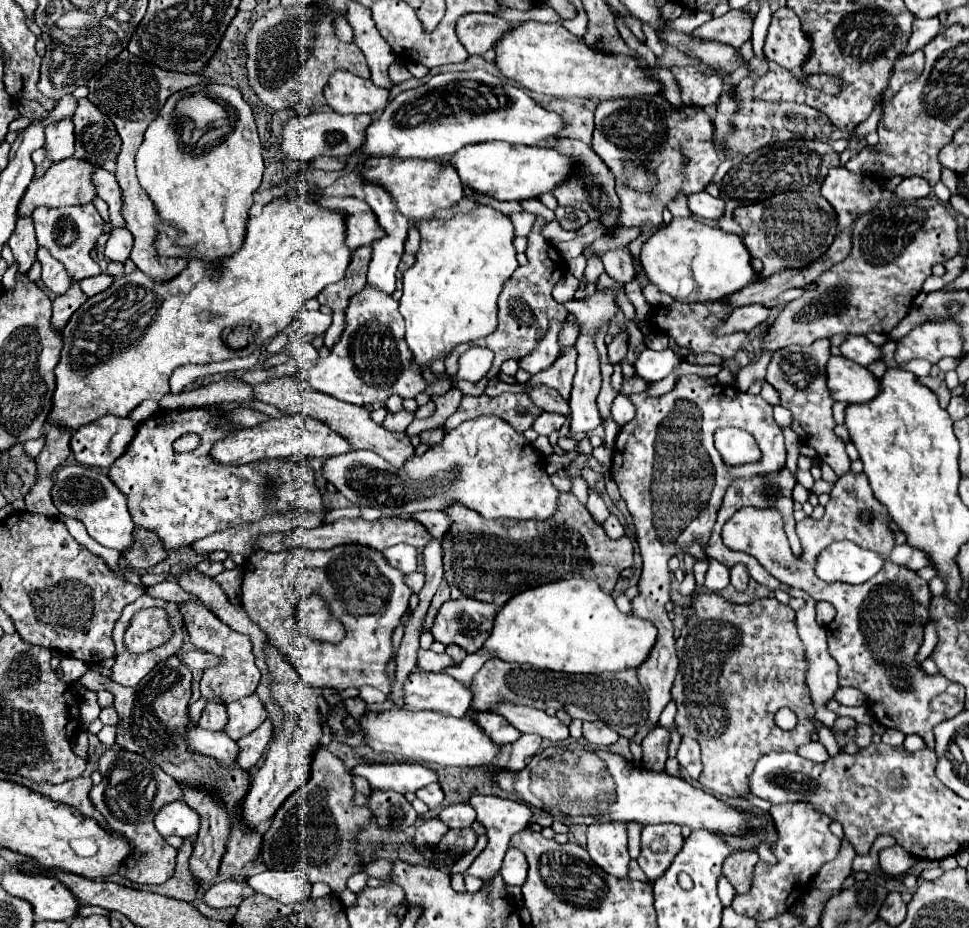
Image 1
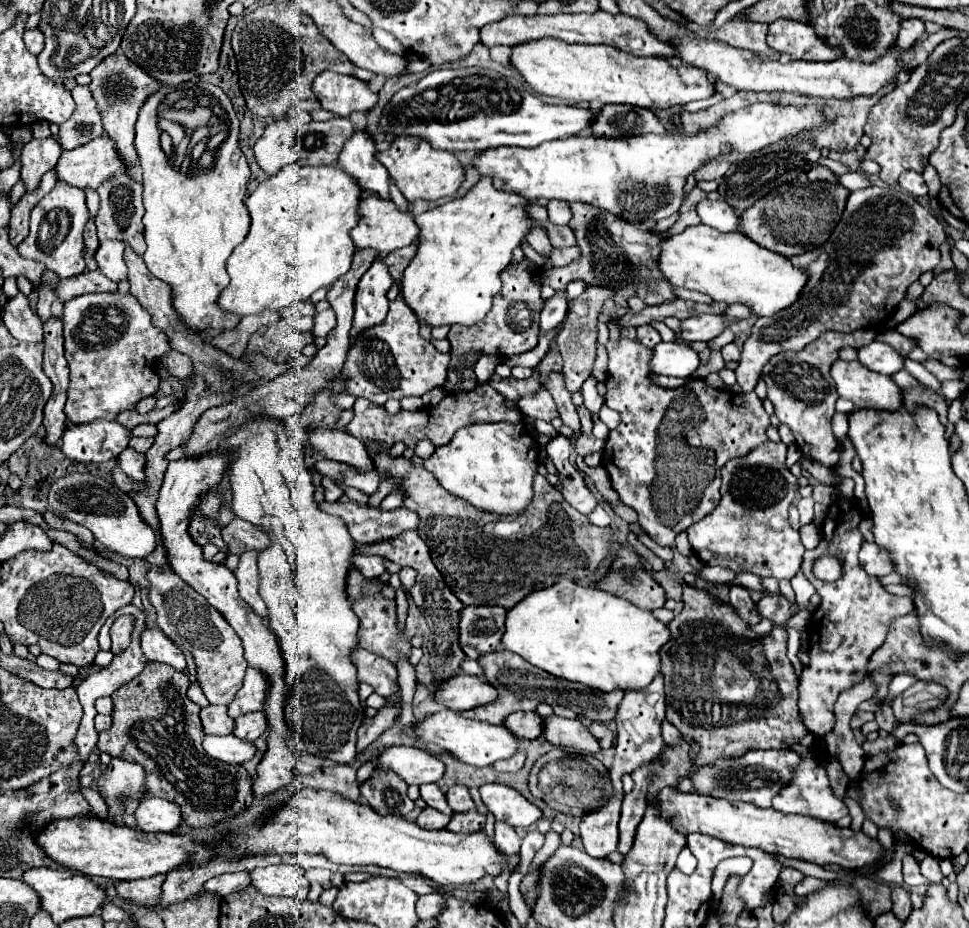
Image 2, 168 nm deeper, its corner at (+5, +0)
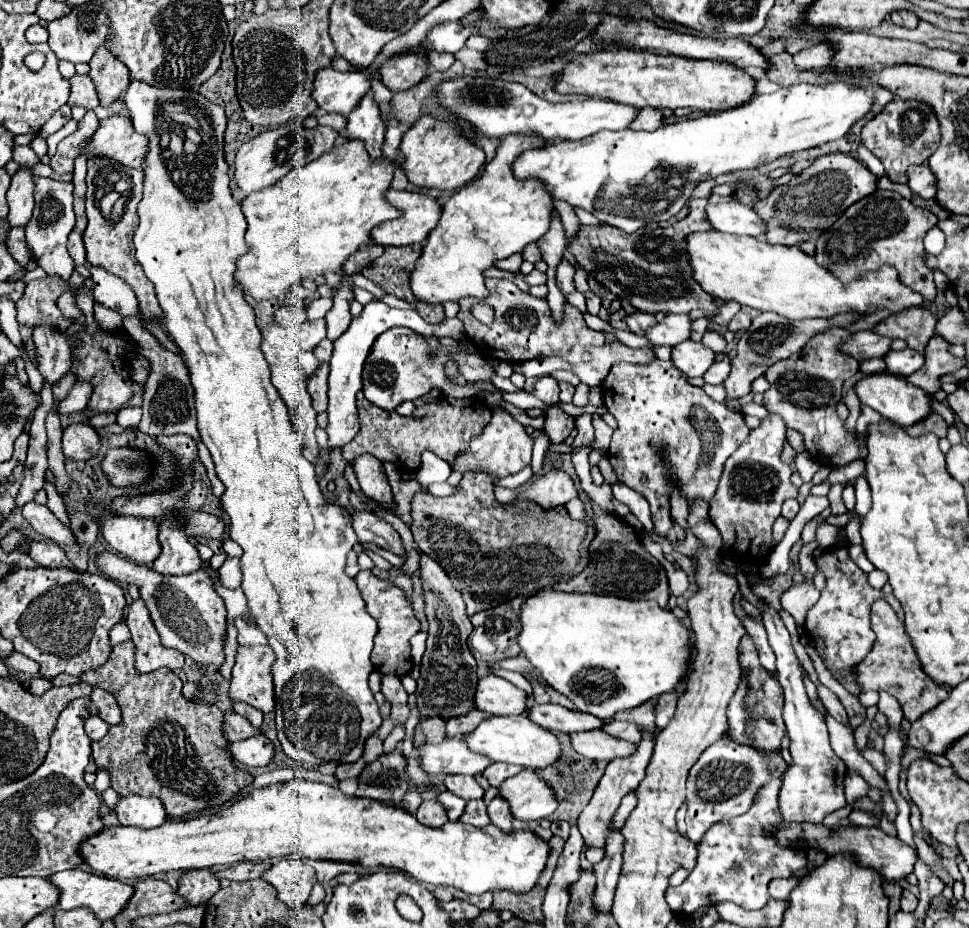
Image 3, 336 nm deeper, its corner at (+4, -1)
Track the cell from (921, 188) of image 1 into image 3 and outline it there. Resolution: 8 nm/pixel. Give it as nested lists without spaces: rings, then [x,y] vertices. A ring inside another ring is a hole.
[[[911,166],[909,170],[907,170],[907,178],[909,178],[909,188],[917,194],[917,196],[921,196],[921,198],[925,198],[925,200],[929,200],[929,198],[933,198],[935,196],[935,192],[937,192],[937,180],[935,180],[935,176],[933,176],[933,172],[929,170],[929,166]]]

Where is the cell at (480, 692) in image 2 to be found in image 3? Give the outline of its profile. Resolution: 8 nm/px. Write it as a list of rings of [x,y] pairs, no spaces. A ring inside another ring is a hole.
[[[481,676],[475,690],[475,708],[493,716],[523,714],[527,698],[523,690],[499,676]]]

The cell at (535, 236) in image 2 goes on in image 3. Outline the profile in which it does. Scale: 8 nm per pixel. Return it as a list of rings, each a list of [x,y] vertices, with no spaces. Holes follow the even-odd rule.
[[[519,252],[519,254],[515,254],[515,256],[509,256],[509,258],[505,258],[505,260],[495,262],[495,266],[497,266],[497,268],[503,268],[503,270],[517,272],[519,266],[521,266],[521,262],[523,262],[523,256],[521,256],[521,252]]]

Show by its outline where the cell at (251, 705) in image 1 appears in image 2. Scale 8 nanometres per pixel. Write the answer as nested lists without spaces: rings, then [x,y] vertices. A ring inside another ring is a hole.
[[[248,667],[240,691],[228,705],[228,715],[236,719],[246,711],[264,711],[266,691],[268,691],[268,677],[260,669]]]

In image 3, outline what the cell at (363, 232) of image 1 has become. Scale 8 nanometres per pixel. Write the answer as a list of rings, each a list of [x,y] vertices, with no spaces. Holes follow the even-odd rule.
[[[387,190],[385,192],[385,200],[393,206],[393,208],[399,208],[401,216],[395,218],[395,220],[389,220],[389,222],[383,222],[379,226],[375,226],[371,230],[371,240],[379,246],[407,246],[407,244],[423,244],[429,236],[429,232],[437,226],[439,222],[439,216],[441,216],[441,206],[437,204],[437,200],[429,198],[429,196],[423,196],[423,194],[417,194],[417,192],[395,192],[395,190]]]

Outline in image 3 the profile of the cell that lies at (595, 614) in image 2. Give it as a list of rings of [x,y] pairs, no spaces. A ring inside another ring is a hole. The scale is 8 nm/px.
[[[553,588],[529,596],[521,608],[521,632],[517,644],[527,660],[543,672],[543,678],[565,694],[581,712],[611,718],[619,710],[637,708],[639,704],[671,692],[687,672],[691,654],[691,630],[677,620],[671,610],[659,608],[655,600],[627,600],[603,594],[573,594]]]

